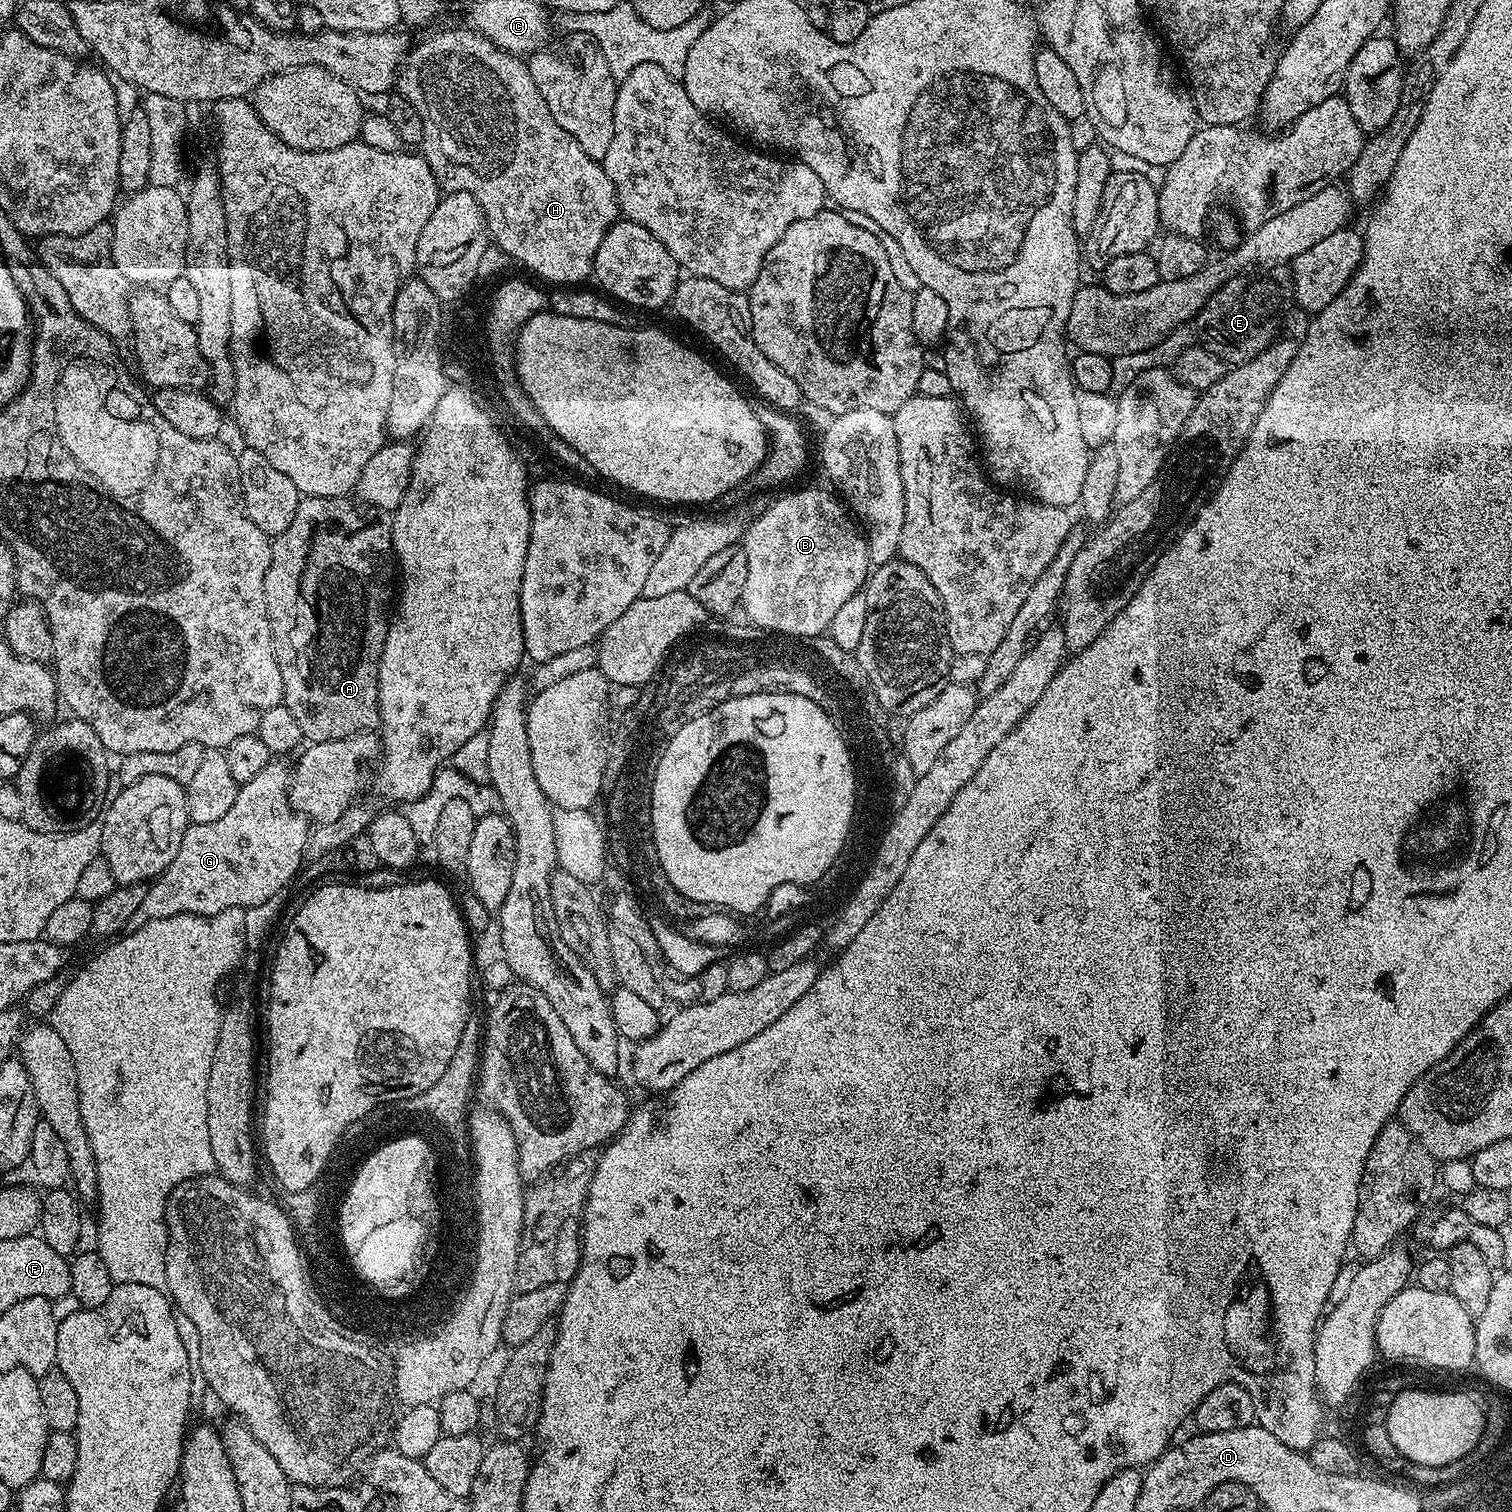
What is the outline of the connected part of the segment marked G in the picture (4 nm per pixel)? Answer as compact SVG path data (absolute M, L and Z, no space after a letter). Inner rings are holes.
M283 763L268 764L266 770L250 778L250 782L239 785L234 806L230 806L230 811L218 818L218 822L189 823L182 846L178 846L178 854L174 854L174 862L170 862L170 866L166 866L166 870L147 887L142 906L138 906L134 918L130 918L128 932L136 932L146 922L158 918L174 918L178 914L213 916L222 914L222 910L258 906L281 895L279 892L295 878L300 863L305 863L310 821L307 816L301 816L288 800L290 772L280 764Z

